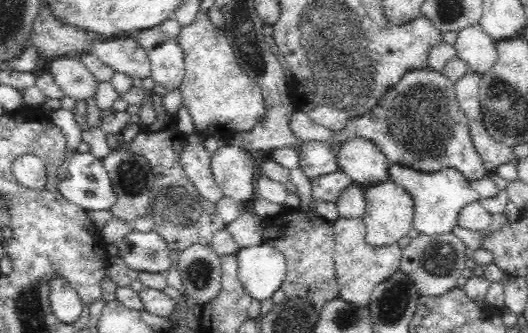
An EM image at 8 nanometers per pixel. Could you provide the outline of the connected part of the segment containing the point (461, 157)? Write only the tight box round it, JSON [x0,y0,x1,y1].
[335,66,488,184]

